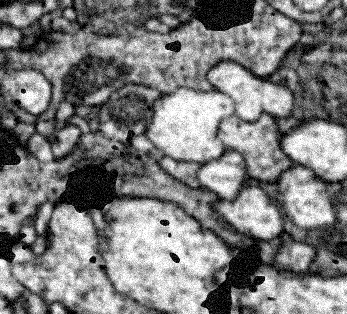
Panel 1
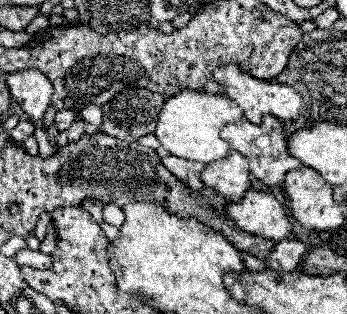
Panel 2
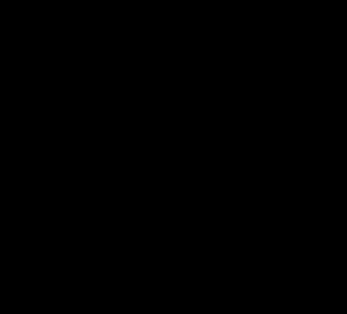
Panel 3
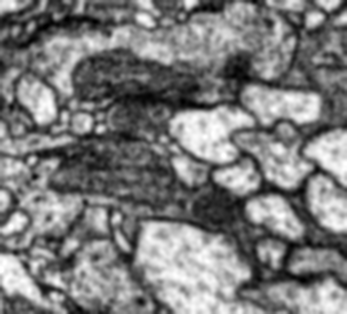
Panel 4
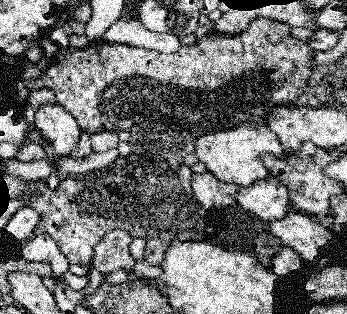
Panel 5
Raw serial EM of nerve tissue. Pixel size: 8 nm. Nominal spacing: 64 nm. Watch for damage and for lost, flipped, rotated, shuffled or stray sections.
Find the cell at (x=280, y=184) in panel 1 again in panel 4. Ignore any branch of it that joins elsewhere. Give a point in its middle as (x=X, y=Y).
(x=325, y=202)

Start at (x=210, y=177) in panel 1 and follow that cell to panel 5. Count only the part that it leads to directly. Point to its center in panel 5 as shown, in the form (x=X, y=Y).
(x=269, y=199)

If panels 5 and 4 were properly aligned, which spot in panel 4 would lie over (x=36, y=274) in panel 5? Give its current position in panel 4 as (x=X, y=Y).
(x=15, y=251)

